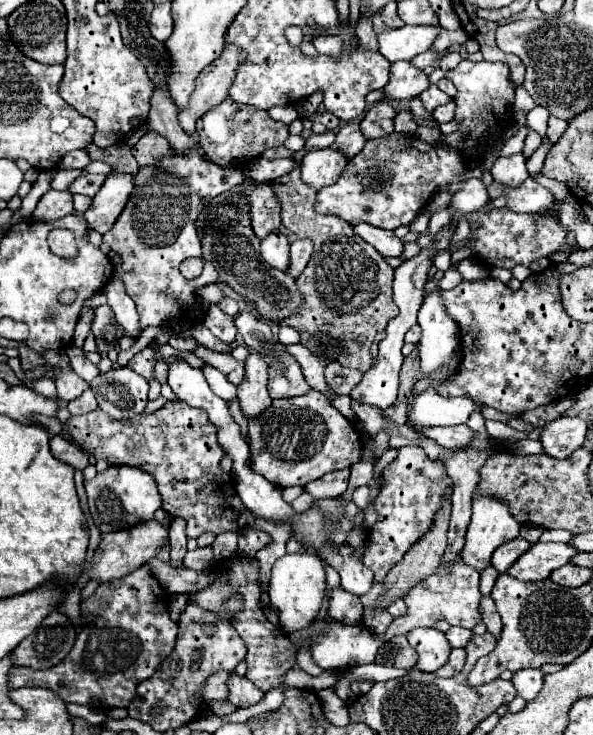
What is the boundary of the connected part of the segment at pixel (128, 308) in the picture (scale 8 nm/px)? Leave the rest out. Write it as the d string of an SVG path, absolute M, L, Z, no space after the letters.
M112 278L106 284L106 296L108 296L108 304L114 310L114 316L116 316L118 324L126 330L128 336L138 338L140 332L142 332L140 326L138 326L138 312L136 312L136 306L134 306L132 298L126 294L122 280Z

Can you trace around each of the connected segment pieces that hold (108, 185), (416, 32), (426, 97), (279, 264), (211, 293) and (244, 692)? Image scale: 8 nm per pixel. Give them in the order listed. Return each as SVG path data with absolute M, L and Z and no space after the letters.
M112 172L100 192L94 196L92 208L88 208L83 214L88 220L88 224L104 234L112 228L120 212L124 210L130 194L134 190L134 176L132 174L122 174L122 172Z
M402 26L402 28L386 28L376 34L378 52L388 62L412 60L414 56L426 52L436 34L438 26Z
M430 86L428 90L424 90L424 92L420 94L420 100L422 100L424 108L432 112L436 106L450 102L450 96L448 96L446 92L442 92L438 86Z
M280 232L268 234L266 240L262 240L262 256L272 268L286 272L290 266L290 250L286 236Z
M211 283L197 291L197 295L208 301L212 305L217 305L218 302L224 297L224 293L216 283Z
M230 676L230 702L238 708L250 708L254 706L260 698L264 696L264 692L260 688L256 688L248 678L244 676Z

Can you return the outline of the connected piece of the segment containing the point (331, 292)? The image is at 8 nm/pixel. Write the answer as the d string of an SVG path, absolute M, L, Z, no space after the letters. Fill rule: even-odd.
M294 162L294 168L288 174L272 180L270 186L282 204L282 224L298 238L310 238L314 242L312 258L296 280L298 290L304 296L304 306L284 324L296 328L298 332L308 330L308 326L328 328L330 332L346 338L348 342L342 342L342 346L346 346L346 354L338 362L366 372L374 364L368 352L370 342L386 328L390 318L398 314L398 308L392 300L394 268L388 266L386 260L368 242L362 242L362 238L350 230L348 222L342 222L338 216L320 214L314 210L316 190L302 182L298 162ZM360 336L366 336L366 340L360 342ZM350 342L358 342L358 346L350 350Z

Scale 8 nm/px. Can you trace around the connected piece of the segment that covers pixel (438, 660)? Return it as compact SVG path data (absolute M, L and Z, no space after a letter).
M414 628L406 634L410 646L418 652L416 668L422 672L434 672L446 664L450 644L446 636L436 628Z

